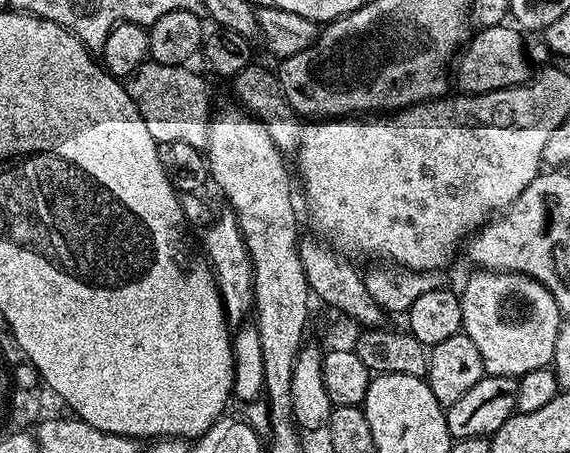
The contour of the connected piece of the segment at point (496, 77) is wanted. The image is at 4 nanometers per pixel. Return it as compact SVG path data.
M506 23L492 28L479 28L454 57L454 87L456 84L459 87L456 89L463 94L478 94L512 88L514 84L524 84L532 75L533 68L529 63L528 49L522 38L524 39L514 27L508 26Z

